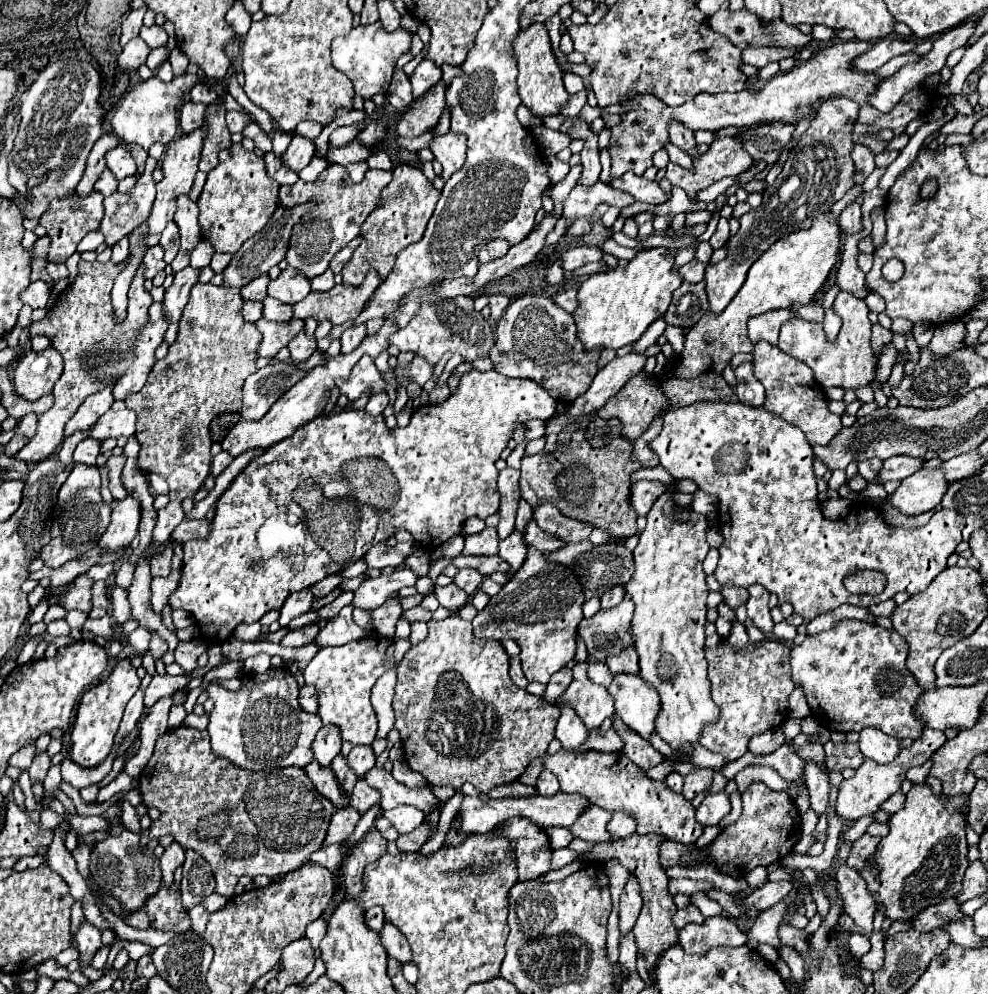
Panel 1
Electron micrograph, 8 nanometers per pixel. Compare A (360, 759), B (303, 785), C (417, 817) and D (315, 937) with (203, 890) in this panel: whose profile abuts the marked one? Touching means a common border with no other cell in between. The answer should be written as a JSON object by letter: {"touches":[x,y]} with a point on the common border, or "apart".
{"A":"apart","B":{"touches":[207,862]},"C":"apart","D":"apart"}

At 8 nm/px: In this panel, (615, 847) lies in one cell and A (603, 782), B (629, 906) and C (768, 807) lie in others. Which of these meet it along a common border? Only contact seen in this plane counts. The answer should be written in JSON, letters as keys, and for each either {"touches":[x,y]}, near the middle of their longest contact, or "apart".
{"A":{"touches":[650,833]},"B":{"touches":[641,898]},"C":{"touches":[658,856]}}

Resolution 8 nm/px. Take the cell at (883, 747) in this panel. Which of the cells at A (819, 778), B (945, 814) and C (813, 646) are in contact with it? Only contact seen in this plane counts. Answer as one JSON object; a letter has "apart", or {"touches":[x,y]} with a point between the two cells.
{"A":"apart","B":"apart","C":{"touches":[881,730]}}

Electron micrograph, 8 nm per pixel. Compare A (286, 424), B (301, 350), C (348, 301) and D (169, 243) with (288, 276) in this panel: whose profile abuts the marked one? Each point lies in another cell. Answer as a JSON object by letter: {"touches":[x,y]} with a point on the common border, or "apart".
{"A":"apart","B":"apart","C":{"touches":[302,298]},"D":"apart"}

